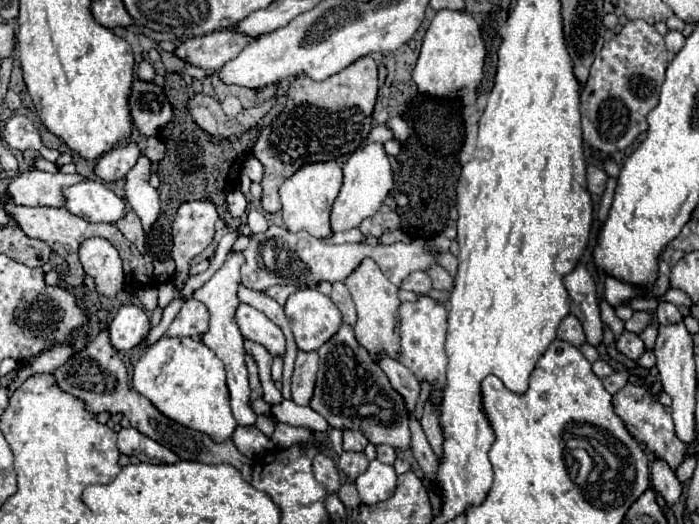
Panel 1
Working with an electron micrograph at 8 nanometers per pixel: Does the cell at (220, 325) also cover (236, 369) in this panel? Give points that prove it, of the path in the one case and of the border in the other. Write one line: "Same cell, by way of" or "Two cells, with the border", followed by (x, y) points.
Same cell, by way of (223, 342)

